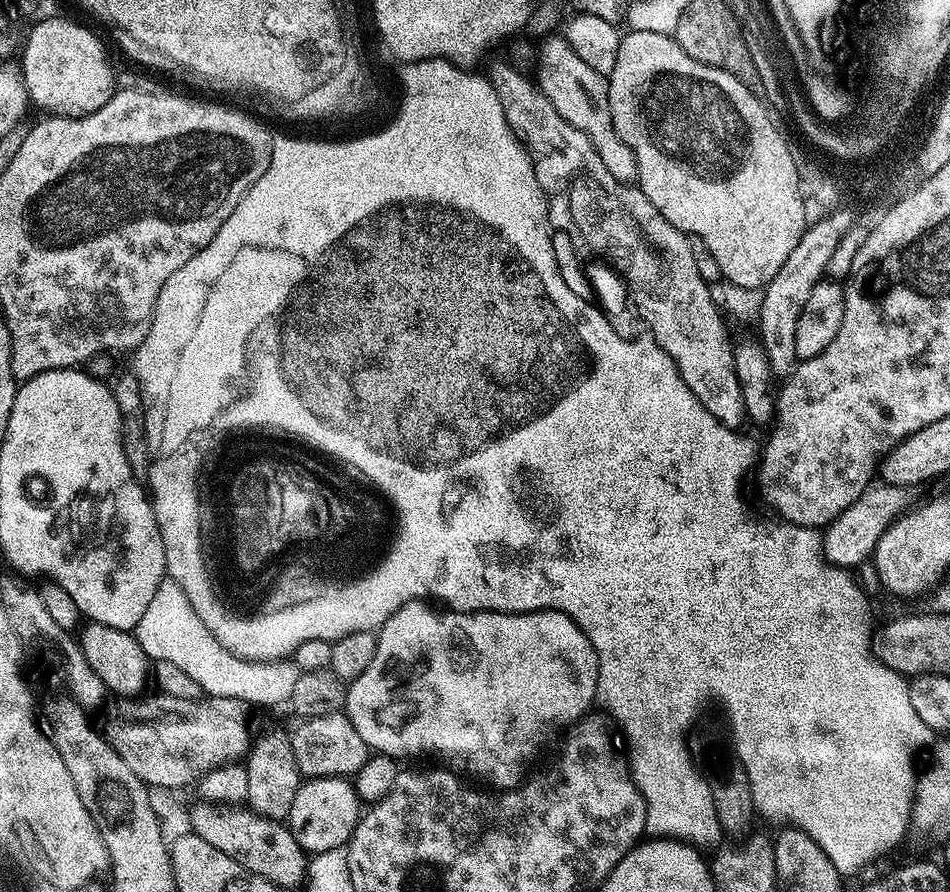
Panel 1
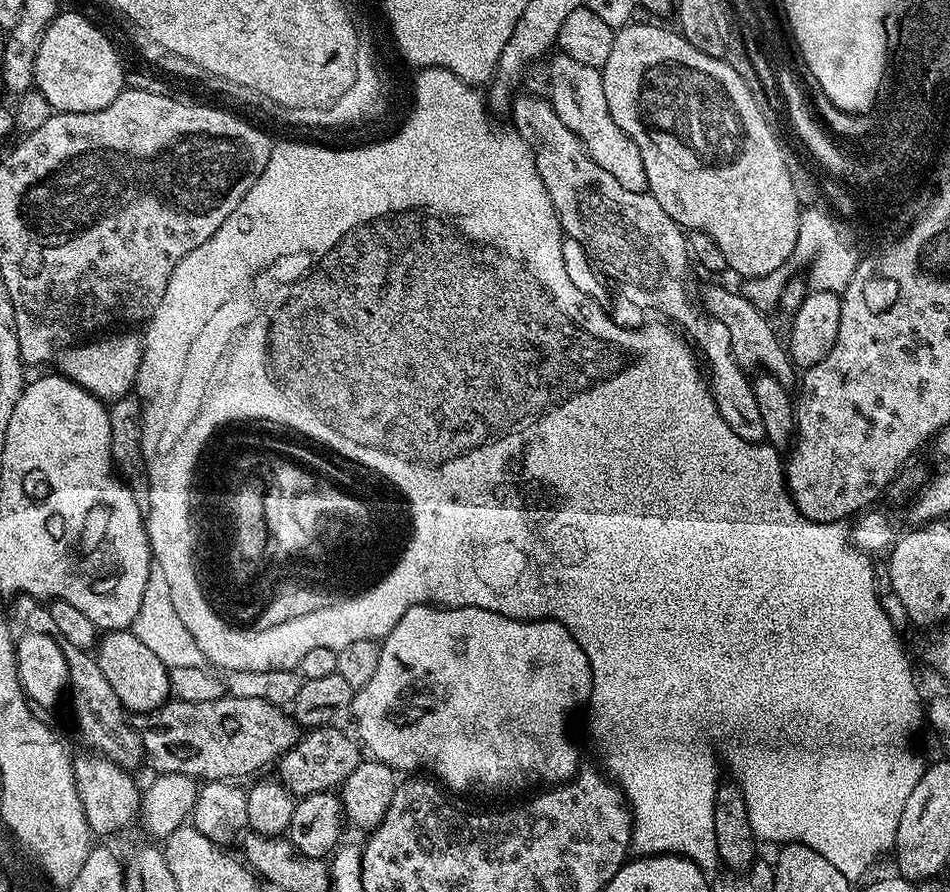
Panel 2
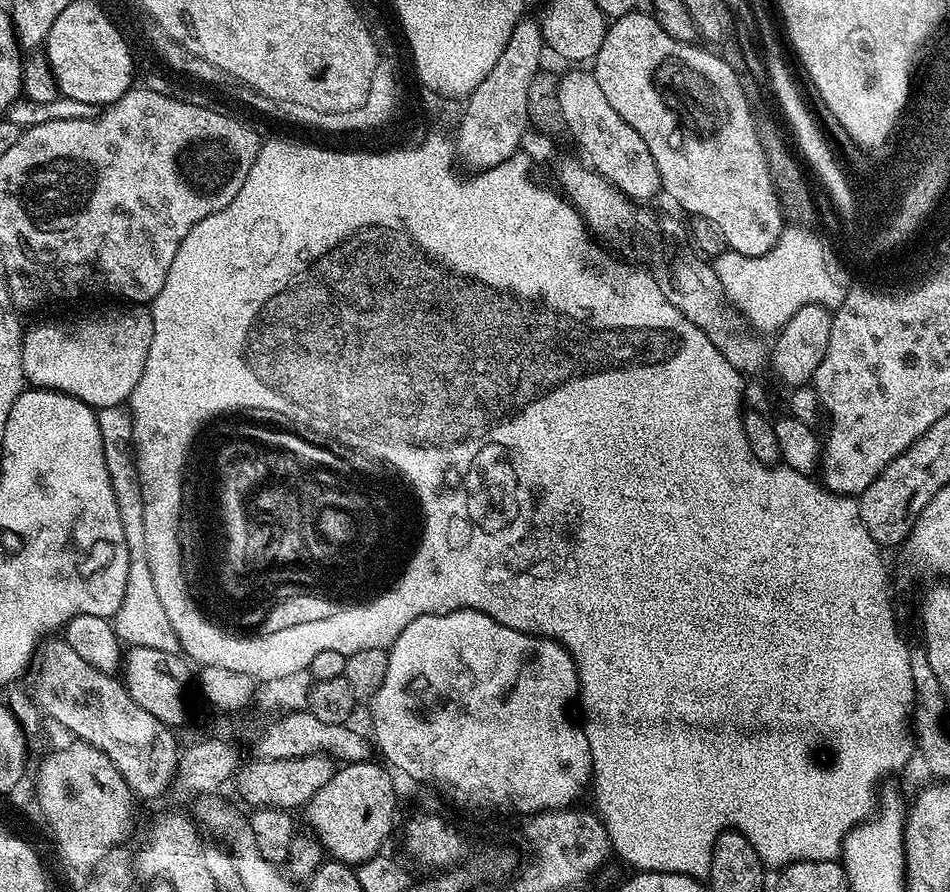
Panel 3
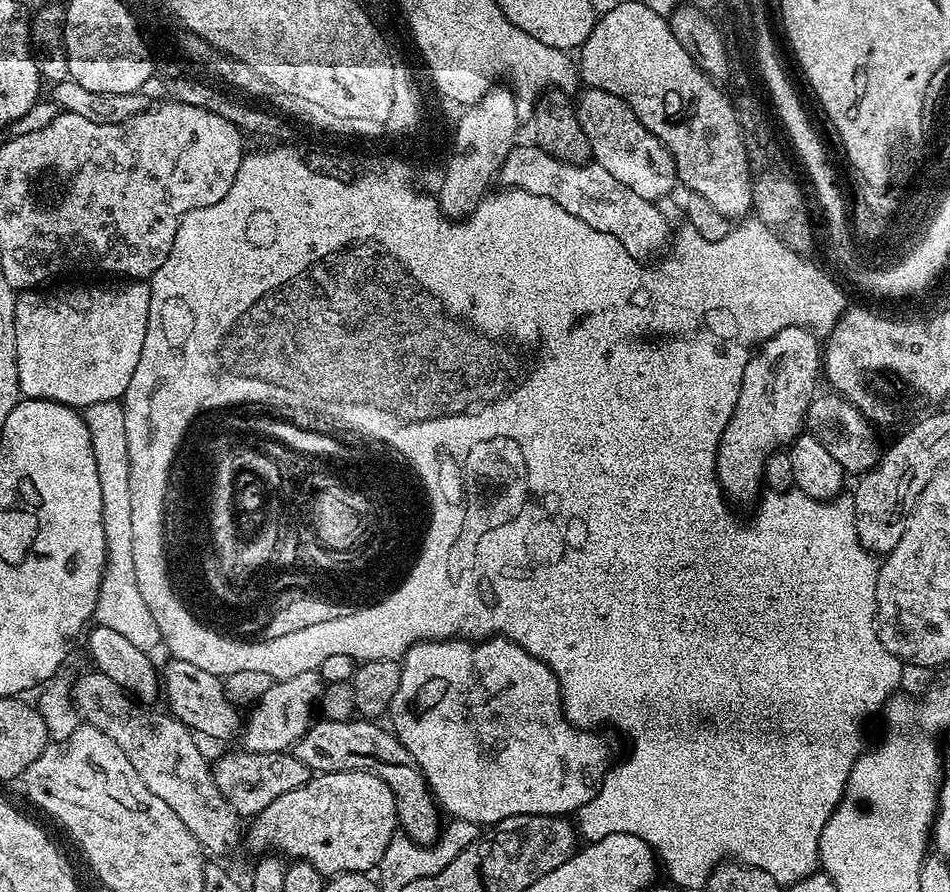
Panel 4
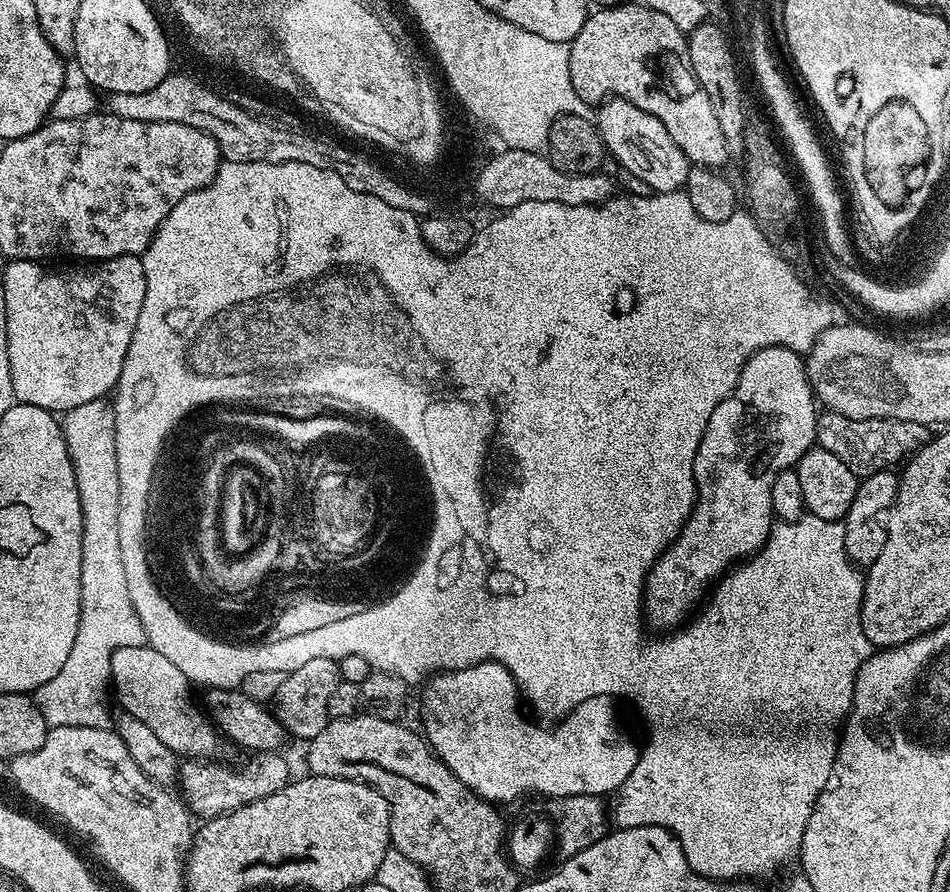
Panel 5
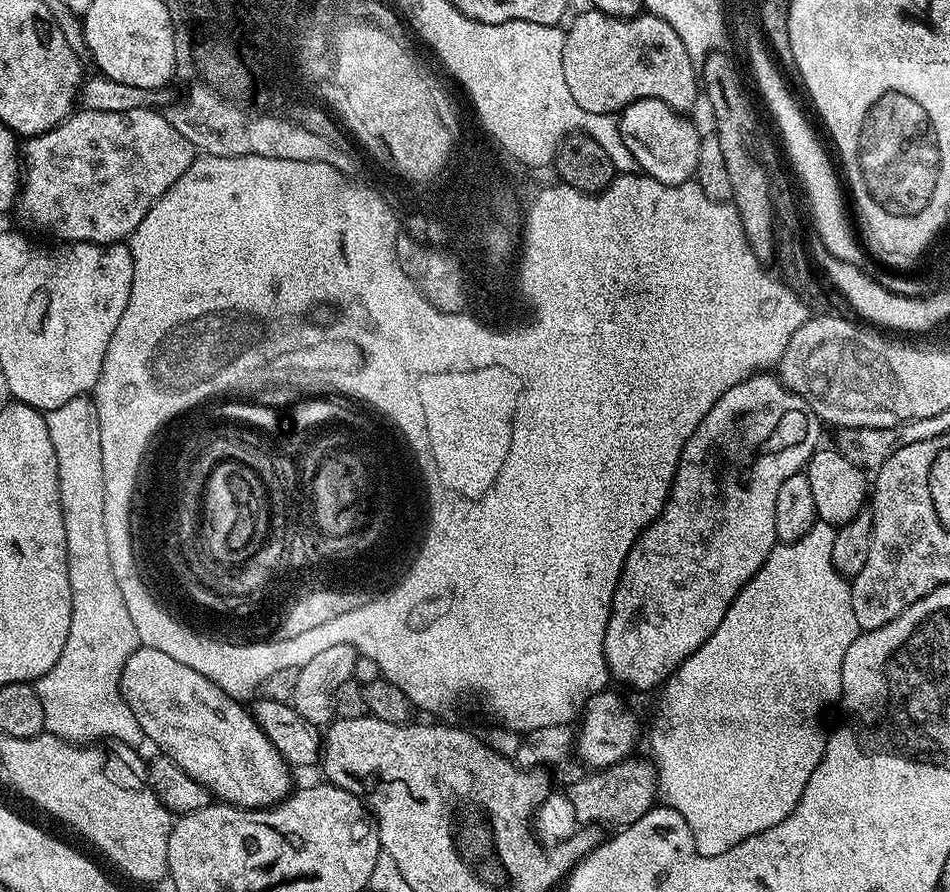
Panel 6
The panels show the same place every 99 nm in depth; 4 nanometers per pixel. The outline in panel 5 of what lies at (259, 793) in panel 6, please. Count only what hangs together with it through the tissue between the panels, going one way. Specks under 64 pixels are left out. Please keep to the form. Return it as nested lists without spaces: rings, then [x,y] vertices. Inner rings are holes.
[[[122,646],[114,650],[110,662],[112,678],[111,687],[114,689],[114,700],[124,707],[123,711],[129,716],[138,718],[154,730],[166,746],[180,758],[212,758],[220,748],[221,733],[212,723],[207,711],[199,703],[192,701],[193,685],[158,650]]]

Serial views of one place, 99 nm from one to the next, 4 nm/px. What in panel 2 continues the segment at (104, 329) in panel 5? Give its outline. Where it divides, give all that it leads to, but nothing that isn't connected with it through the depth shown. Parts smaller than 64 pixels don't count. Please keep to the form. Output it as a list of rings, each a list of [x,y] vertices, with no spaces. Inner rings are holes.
[[[112,330],[81,344],[84,344],[81,348],[68,346],[59,353],[59,375],[67,376],[78,386],[85,388],[89,394],[105,402],[121,400],[137,387],[140,363],[144,357],[144,342],[139,331]]]

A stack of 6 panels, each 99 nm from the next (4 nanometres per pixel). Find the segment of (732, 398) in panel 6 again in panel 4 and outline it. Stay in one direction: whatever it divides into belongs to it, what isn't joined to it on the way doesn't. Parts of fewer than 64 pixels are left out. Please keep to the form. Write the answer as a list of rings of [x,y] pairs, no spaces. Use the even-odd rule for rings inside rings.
[[[790,326],[778,330],[778,334],[749,355],[742,374],[738,406],[716,448],[716,477],[729,501],[741,500],[751,505],[757,499],[768,459],[773,452],[787,449],[801,435],[804,416],[818,392],[816,379],[821,376],[822,344],[808,328]]]

